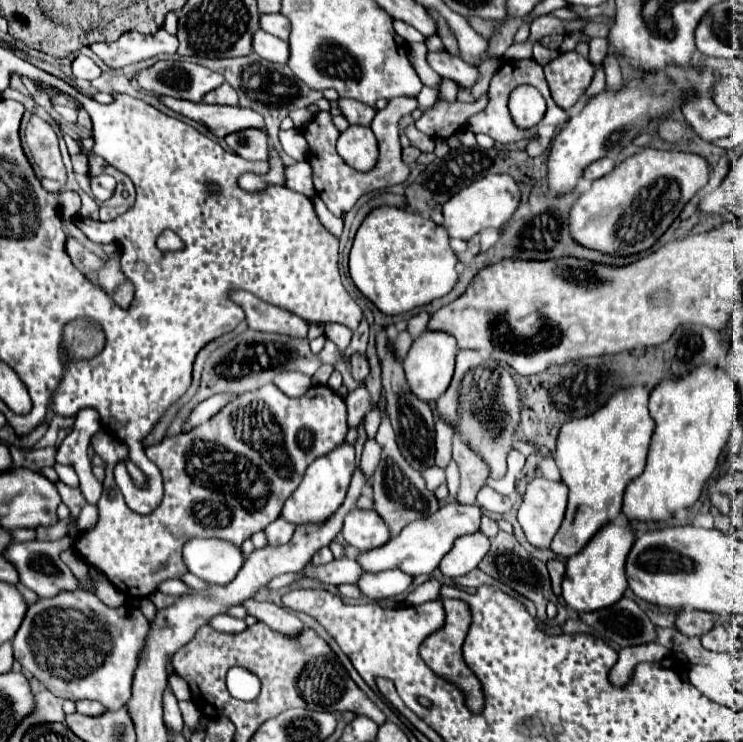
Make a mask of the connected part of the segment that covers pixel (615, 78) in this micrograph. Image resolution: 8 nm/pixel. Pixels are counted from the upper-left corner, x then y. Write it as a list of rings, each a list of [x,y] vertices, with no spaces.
[[[607,55],[603,59],[603,67],[605,67],[605,75],[607,75],[607,89],[619,89],[623,77],[621,77],[619,61],[615,59],[615,55]]]

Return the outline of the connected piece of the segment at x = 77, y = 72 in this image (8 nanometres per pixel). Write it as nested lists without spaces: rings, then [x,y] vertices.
[[[77,55],[75,61],[71,63],[71,69],[73,69],[73,77],[77,79],[87,79],[87,81],[93,81],[95,77],[101,75],[101,69],[85,55]]]

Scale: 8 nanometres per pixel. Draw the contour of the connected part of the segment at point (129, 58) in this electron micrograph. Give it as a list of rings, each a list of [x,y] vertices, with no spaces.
[[[165,29],[153,35],[131,31],[131,33],[123,33],[113,43],[93,43],[91,51],[99,59],[103,59],[107,67],[121,69],[125,65],[133,65],[157,55],[177,53],[177,37],[167,33]]]

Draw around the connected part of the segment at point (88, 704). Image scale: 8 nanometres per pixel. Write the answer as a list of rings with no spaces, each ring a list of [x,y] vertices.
[[[77,701],[77,711],[83,713],[83,715],[99,715],[105,711],[105,707],[97,701]]]

